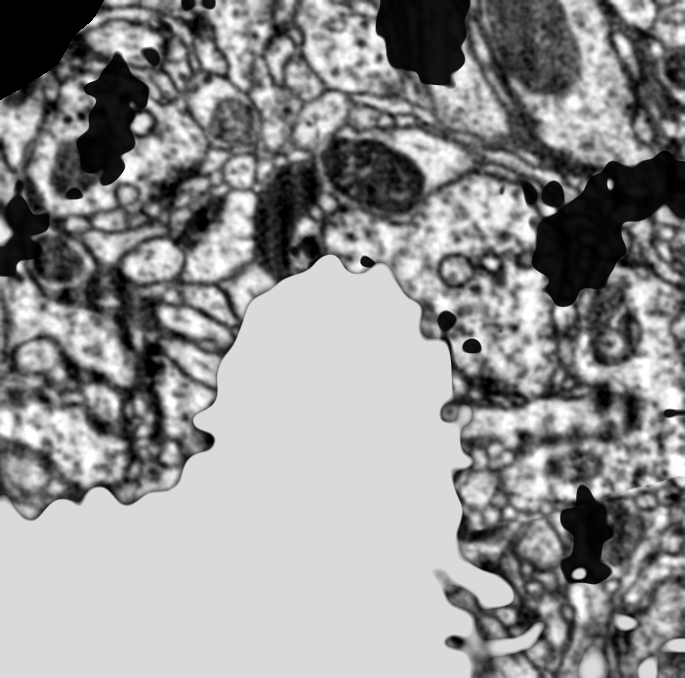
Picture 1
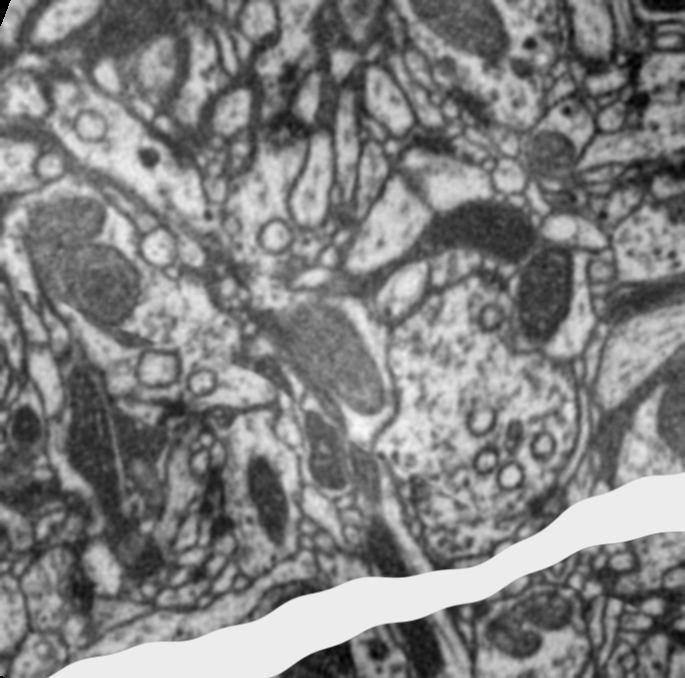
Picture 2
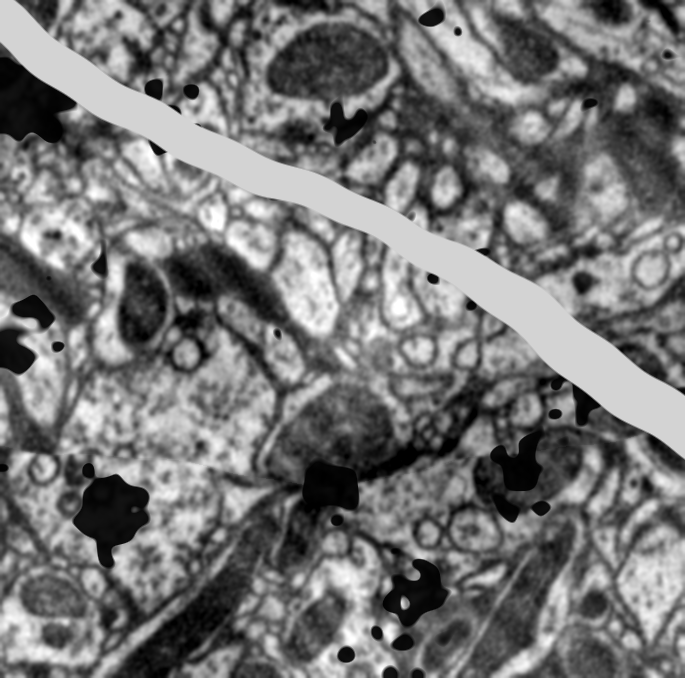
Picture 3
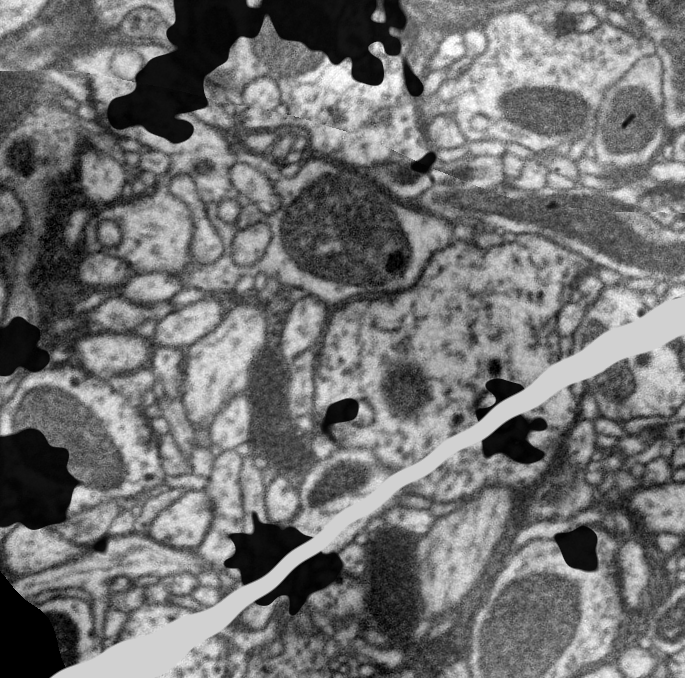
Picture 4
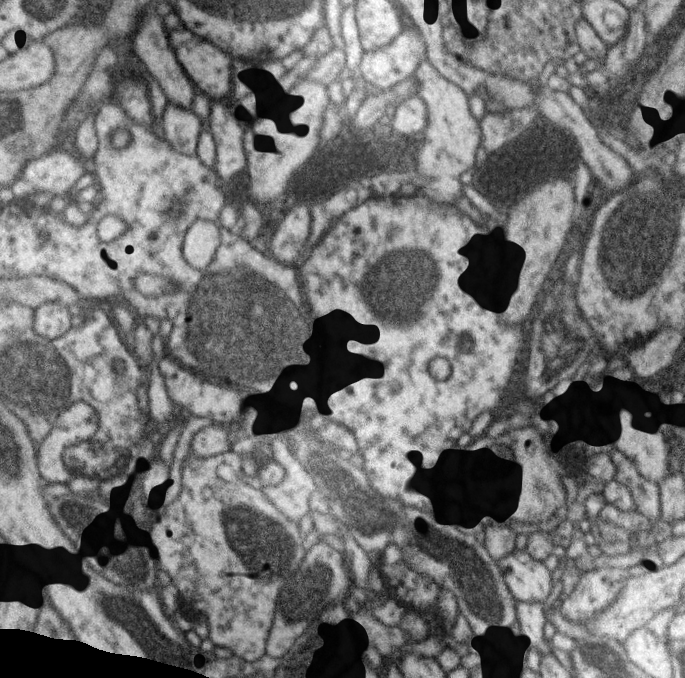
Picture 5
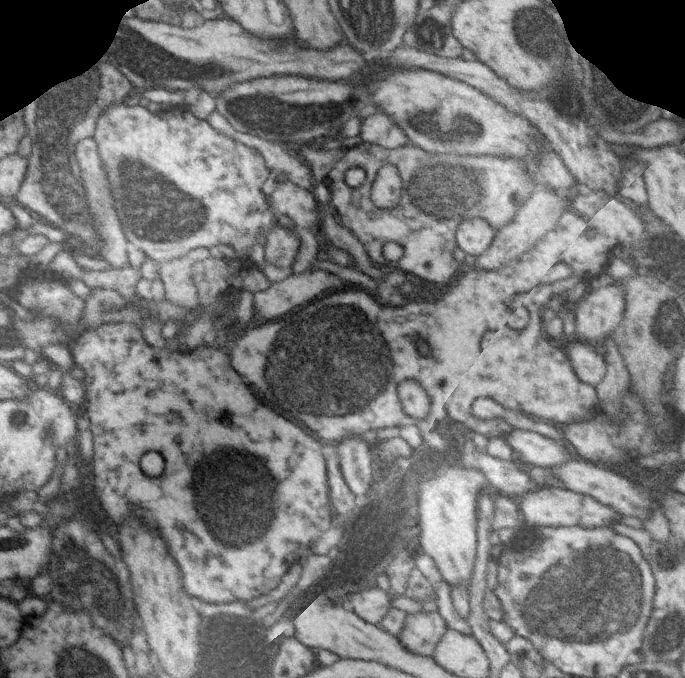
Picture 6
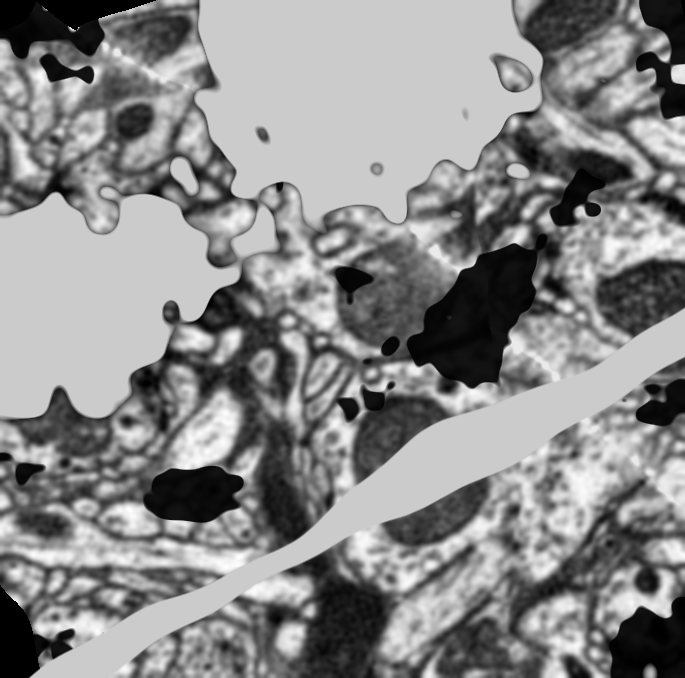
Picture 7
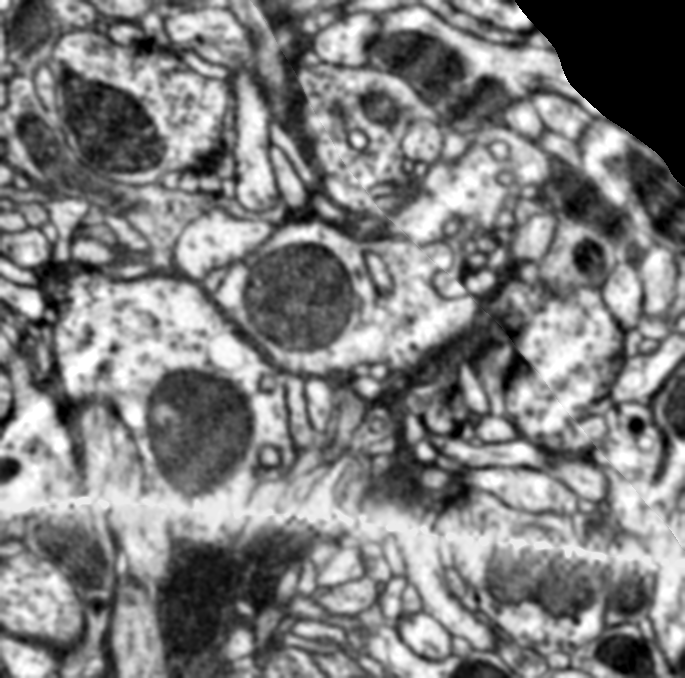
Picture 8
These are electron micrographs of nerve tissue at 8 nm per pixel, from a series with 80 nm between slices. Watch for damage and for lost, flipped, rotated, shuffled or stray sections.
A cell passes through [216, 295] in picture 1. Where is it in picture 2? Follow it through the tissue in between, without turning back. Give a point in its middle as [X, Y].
[373, 168]

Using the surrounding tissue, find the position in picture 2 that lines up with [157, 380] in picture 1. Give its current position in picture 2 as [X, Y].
[278, 156]

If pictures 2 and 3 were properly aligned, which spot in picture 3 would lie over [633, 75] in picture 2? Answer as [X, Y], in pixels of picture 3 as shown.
[162, 37]

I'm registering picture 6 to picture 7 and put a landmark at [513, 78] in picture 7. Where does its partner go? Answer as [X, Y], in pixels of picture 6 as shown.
[376, 82]

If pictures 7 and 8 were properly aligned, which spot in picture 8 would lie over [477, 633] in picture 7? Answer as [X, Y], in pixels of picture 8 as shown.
[89, 527]

